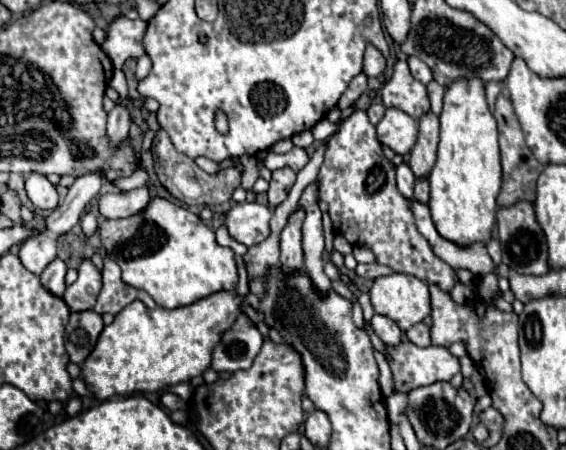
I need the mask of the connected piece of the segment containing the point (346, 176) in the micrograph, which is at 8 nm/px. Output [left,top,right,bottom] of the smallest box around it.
[318,111,456,293]

